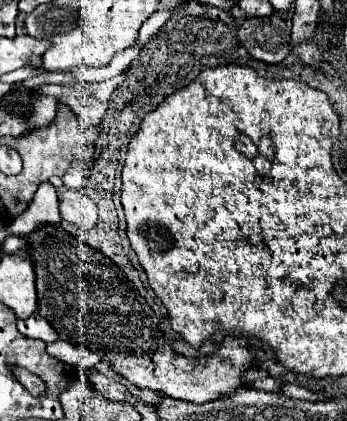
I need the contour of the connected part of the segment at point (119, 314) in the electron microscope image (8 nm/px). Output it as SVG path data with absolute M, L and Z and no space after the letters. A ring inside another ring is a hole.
M99 205L99 225L87 233L87 241L67 235L59 227L43 225L35 233L27 235L33 265L37 273L37 293L39 293L39 313L55 327L59 339L73 345L85 347L97 353L103 361L111 365L115 373L129 379L137 387L147 387L155 393L163 393L173 399L191 401L191 403L209 403L219 397L235 393L239 387L245 387L243 373L251 367L257 367L257 357L251 353L247 339L243 337L225 337L223 345L207 357L185 357L177 353L171 343L163 339L169 329L169 313L161 311L161 299L149 289L147 275L141 269L135 251L129 245L125 235L125 215L121 205ZM131 323L139 323L139 329L131 329Z

